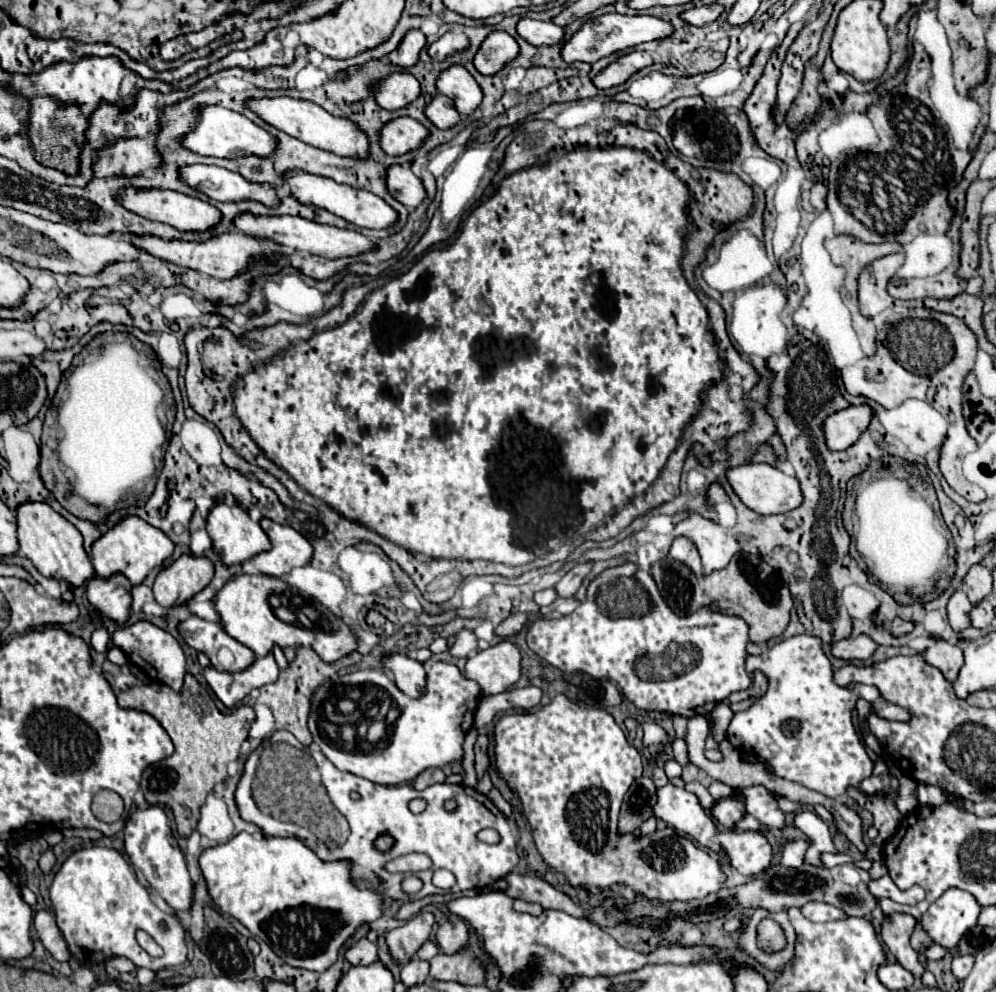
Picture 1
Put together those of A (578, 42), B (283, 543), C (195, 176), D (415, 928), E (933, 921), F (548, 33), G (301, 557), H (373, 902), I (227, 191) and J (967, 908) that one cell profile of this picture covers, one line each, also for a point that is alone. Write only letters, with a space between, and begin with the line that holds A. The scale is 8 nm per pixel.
A
B G
C I
D
E J
F
H

